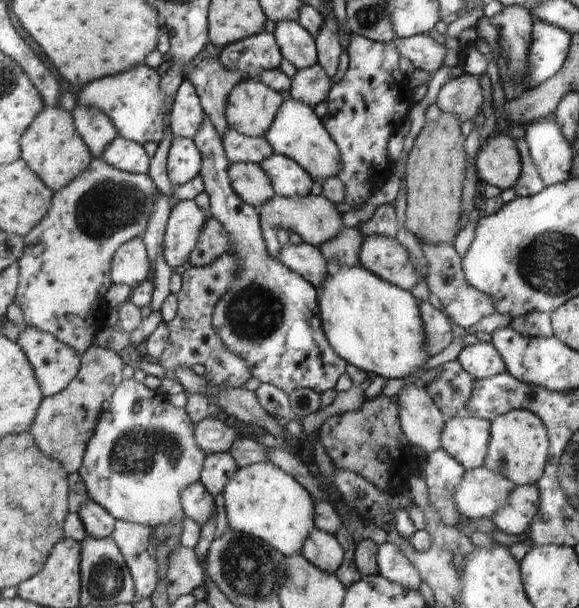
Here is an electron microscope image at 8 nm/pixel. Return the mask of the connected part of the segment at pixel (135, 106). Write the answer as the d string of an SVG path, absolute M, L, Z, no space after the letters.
M147 65L87 84L77 96L76 106L79 104L99 109L111 119L121 137L140 145L151 141L159 142L170 130L173 102L163 92L163 88L159 90L159 72Z

